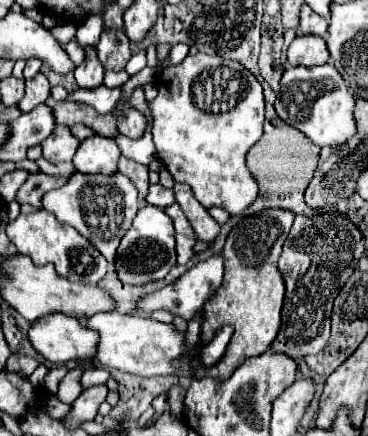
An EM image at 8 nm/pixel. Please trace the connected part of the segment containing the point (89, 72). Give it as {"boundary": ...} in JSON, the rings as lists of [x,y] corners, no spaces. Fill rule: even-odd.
{"boundary":[[[85,48],[87,52],[87,60],[75,68],[75,80],[79,84],[79,88],[85,88],[85,90],[93,90],[93,88],[99,88],[103,84],[103,66],[101,62],[97,60],[97,52],[95,48]]]}

